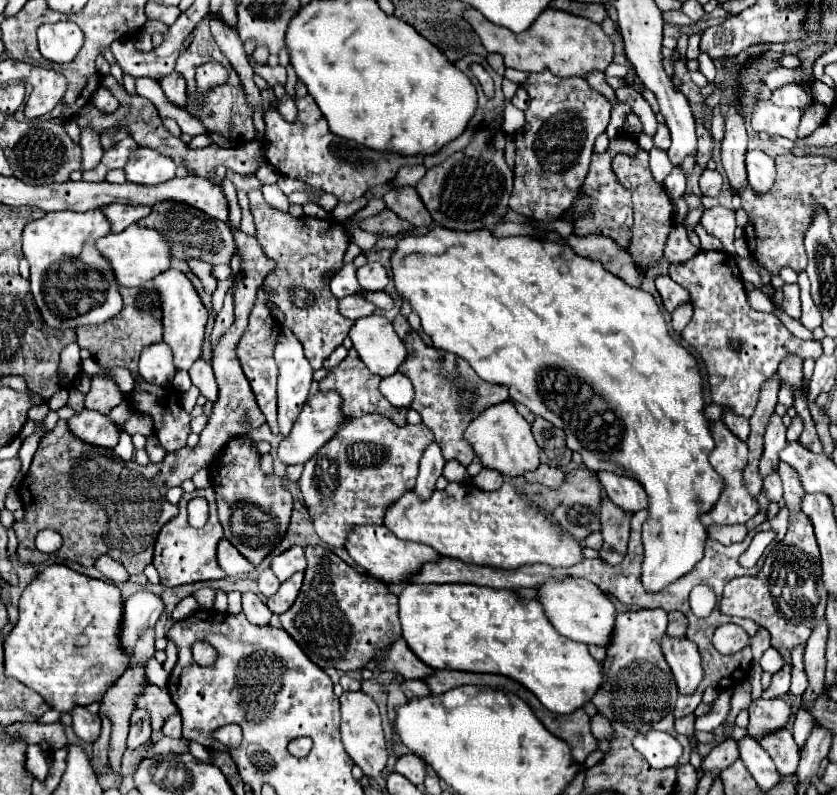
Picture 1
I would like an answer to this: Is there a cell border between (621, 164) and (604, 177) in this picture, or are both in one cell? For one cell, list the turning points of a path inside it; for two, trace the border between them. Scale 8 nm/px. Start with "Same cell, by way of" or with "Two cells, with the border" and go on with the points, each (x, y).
Two cells, with the border (618, 181), (616, 175), (614, 174), (614, 171), (612, 170), (611, 165), (613, 155), (619, 153), (636, 155), (639, 152), (639, 149), (641, 149)

